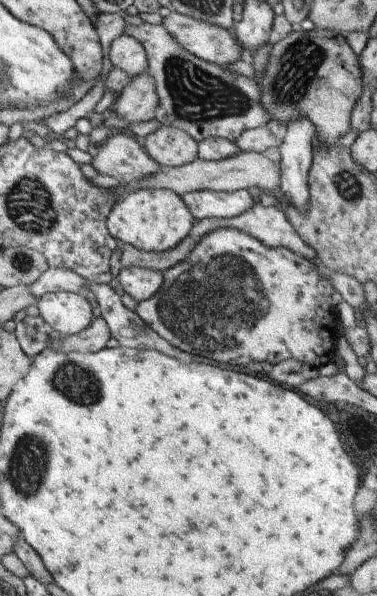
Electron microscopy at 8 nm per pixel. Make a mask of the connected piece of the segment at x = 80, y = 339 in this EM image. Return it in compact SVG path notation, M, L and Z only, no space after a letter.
M101 316L94 317L94 321L80 333L50 341L49 347L56 347L66 353L80 352L83 354L97 352L106 348L110 336L110 325Z

